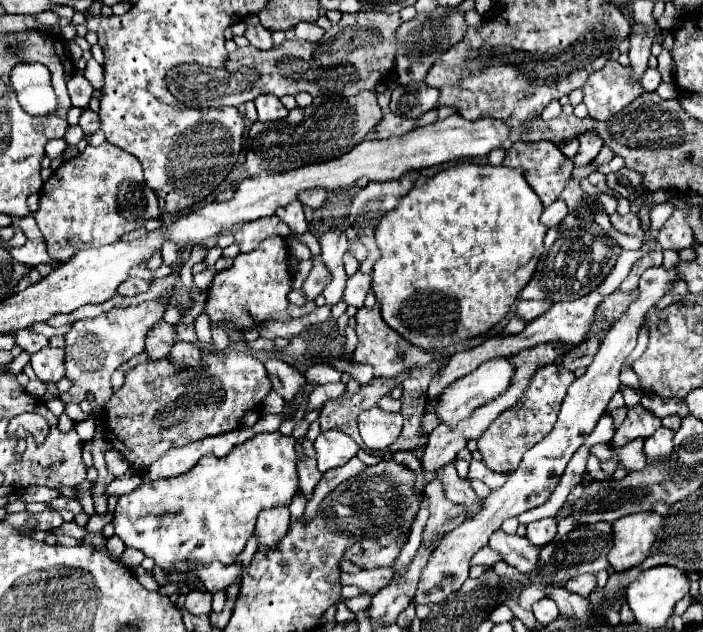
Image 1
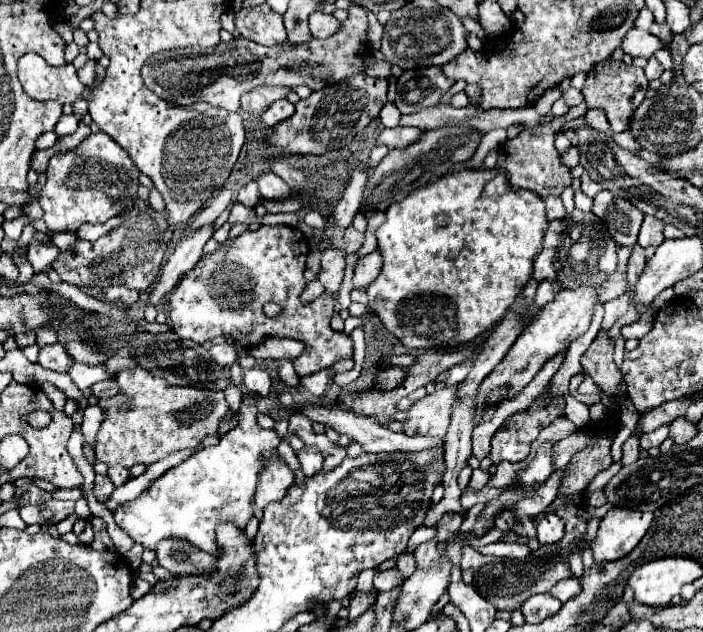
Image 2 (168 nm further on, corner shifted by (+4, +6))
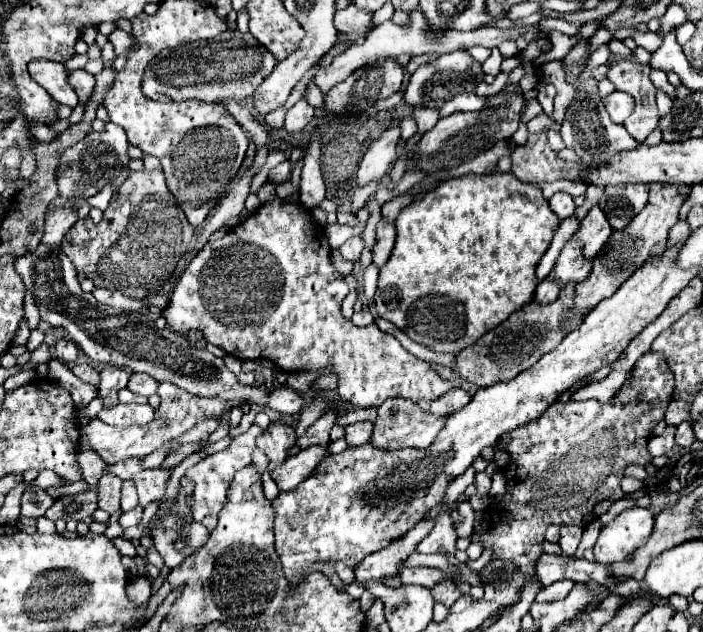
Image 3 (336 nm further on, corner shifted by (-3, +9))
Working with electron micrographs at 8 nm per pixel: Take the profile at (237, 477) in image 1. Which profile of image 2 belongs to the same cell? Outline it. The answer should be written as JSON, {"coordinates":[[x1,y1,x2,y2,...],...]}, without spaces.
{"coordinates":[[243,406,237,416,239,424,221,436,217,446,209,446,189,456,185,462,167,470,151,490,143,492,133,502,125,502,115,510,115,522,135,542,145,548,155,548,163,538,185,538,197,548,217,556,215,526,223,520,233,520,245,528,253,516,251,500,255,494,259,472,263,470,259,454,265,450,277,450,279,436,275,430,265,430,255,420,255,406]]}

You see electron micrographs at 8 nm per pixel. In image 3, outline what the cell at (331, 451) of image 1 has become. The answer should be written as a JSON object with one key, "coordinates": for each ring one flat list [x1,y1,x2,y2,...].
{"coordinates":[[310,445,302,449,298,455,292,455,282,463,278,469,272,471,272,479,282,491,298,487,302,481,306,481,314,469,320,465,320,461,328,455,328,447,324,445]]}

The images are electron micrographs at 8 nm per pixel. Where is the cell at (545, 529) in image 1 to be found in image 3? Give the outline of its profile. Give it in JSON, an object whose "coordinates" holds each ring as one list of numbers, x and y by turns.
{"coordinates":[[560,525,558,545,566,555,574,555,580,539,582,539,582,529,578,525]]}

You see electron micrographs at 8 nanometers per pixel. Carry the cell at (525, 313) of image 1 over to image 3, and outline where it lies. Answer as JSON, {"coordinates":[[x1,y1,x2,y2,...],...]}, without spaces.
{"coordinates":[[568,241,554,265,554,279,564,287,566,283,580,283,590,275,592,263,582,257,580,241]]}

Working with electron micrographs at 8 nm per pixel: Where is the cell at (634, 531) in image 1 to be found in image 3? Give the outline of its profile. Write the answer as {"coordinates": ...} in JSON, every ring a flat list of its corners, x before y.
{"coordinates":[[632,507,622,511,608,523,594,545,598,563,616,563,630,557,640,545,648,541,654,527,654,513,650,509]]}

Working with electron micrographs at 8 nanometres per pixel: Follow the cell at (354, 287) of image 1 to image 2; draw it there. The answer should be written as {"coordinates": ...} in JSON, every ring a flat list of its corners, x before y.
{"coordinates":[[373,250,371,254,363,256,355,268,355,276,353,276,355,288,367,288,373,282,373,278,379,276,381,266,383,266,383,258,379,250]]}

